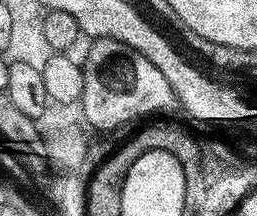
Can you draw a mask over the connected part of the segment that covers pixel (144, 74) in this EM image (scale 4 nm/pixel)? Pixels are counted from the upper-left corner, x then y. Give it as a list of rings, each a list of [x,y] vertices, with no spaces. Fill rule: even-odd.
[[[99,38],[92,44],[95,45],[88,50],[87,57],[82,57],[81,60],[83,69],[81,116],[91,128],[92,126],[96,128],[96,133],[111,133],[115,128],[123,126],[125,123],[134,125],[142,116],[151,116],[154,112],[163,112],[170,104],[176,103],[169,82],[165,82],[165,74],[161,74],[161,70],[157,70],[157,66],[153,66],[153,62],[149,62],[149,58],[145,58],[145,54],[133,50],[133,46],[129,46],[120,40]]]

